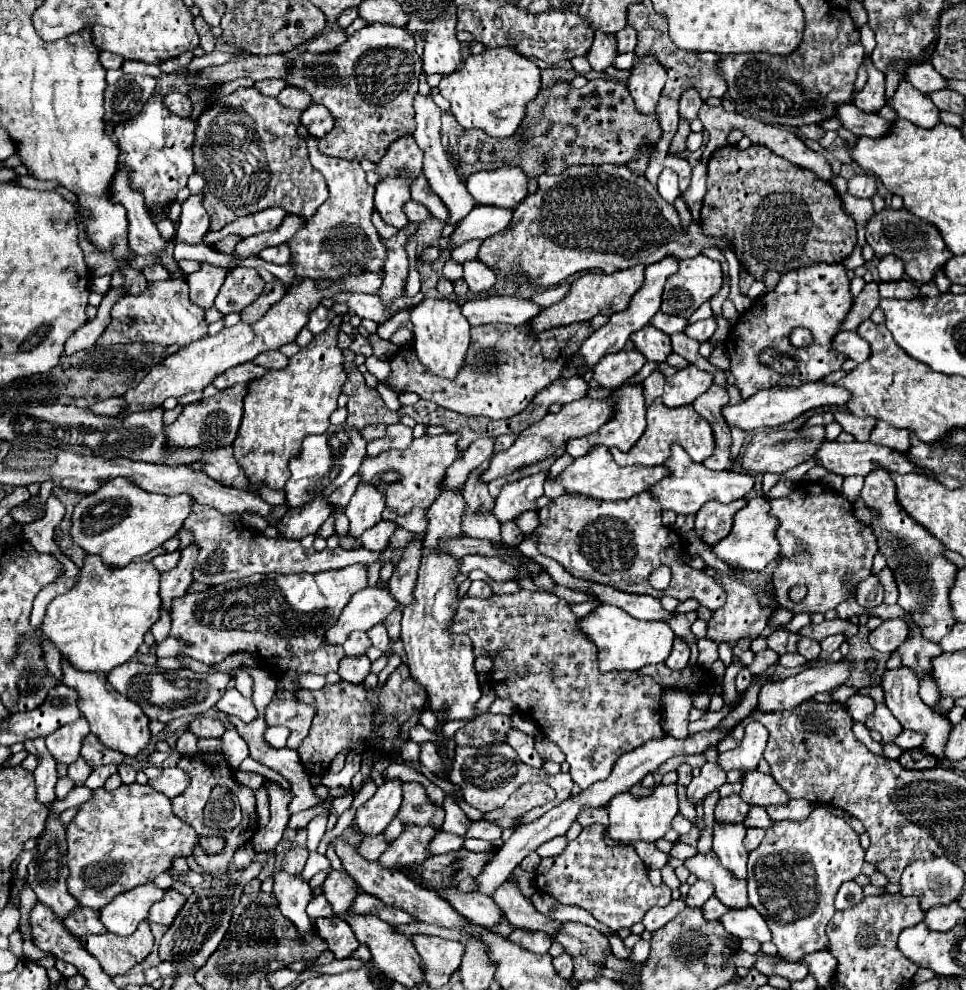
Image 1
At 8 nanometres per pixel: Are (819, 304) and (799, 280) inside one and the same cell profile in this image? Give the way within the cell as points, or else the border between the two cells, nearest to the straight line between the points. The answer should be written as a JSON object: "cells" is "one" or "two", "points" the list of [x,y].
{"cells":"one","points":[[806,295]]}

